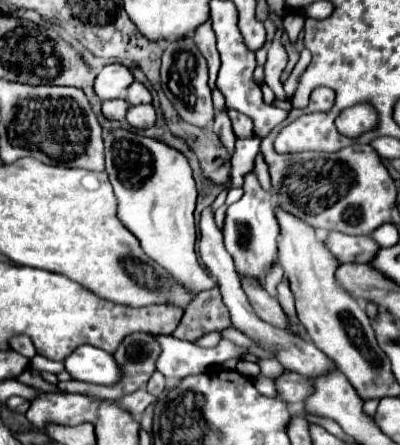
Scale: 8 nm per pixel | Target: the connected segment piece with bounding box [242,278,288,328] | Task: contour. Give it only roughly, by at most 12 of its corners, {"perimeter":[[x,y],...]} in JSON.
{"perimeter":[[242,278],[258,318],[288,328],[286,314],[264,286]]}

